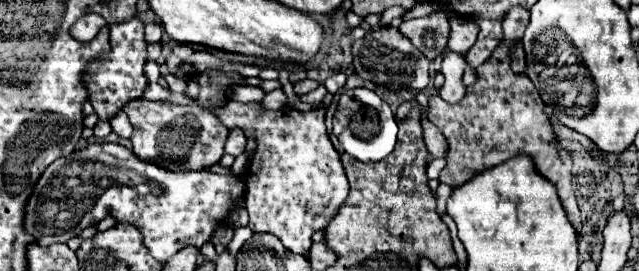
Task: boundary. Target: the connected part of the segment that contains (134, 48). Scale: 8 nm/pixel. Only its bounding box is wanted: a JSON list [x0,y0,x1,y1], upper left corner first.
[83,18,147,120]

